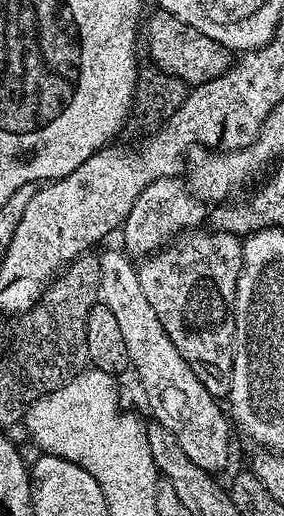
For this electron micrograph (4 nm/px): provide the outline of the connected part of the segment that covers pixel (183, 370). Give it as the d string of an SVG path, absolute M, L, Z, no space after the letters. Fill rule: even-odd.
M117 250L117 252L99 253L98 259L100 264L100 281L98 282L97 288L98 303L102 306L106 306L106 310L110 310L110 314L114 314L115 320L118 321L118 326L122 330L122 339L126 341L126 354L128 355L129 365L131 365L133 369L136 367L136 376L140 379L140 388L144 391L144 400L148 403L149 410L152 411L151 419L157 424L166 426L166 430L170 430L170 434L174 434L174 438L178 438L178 446L182 446L182 454L186 454L186 458L190 458L190 462L194 462L194 466L198 466L202 470L206 470L213 474L219 473L219 468L224 468L228 464L228 424L230 428L230 422L226 417L225 409L223 412L223 410L216 405L219 404L217 397L210 395L206 390L206 386L202 386L202 382L196 376L195 368L184 360L182 354L178 354L174 342L170 342L170 338L166 334L162 322L158 322L158 314L154 314L154 306L150 306L150 302L146 302L146 294L142 294L142 286L138 282L138 276L133 261L120 250Z

